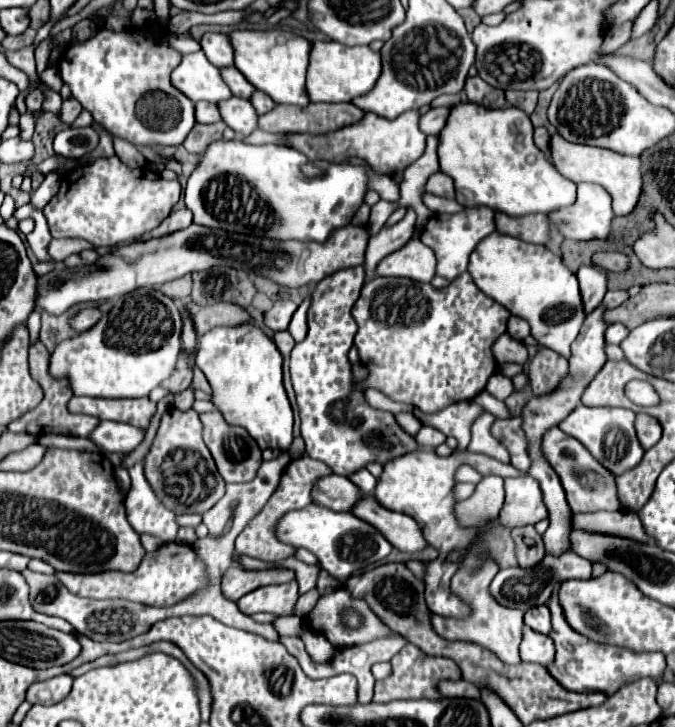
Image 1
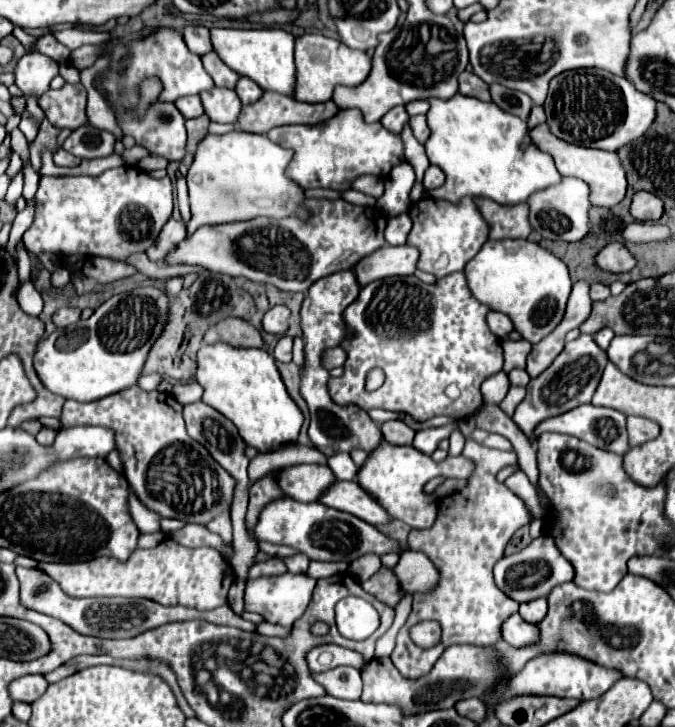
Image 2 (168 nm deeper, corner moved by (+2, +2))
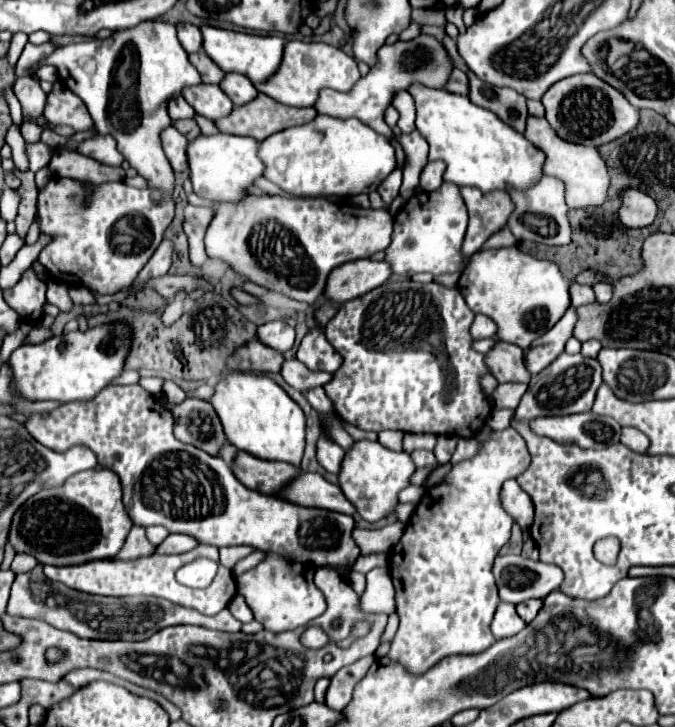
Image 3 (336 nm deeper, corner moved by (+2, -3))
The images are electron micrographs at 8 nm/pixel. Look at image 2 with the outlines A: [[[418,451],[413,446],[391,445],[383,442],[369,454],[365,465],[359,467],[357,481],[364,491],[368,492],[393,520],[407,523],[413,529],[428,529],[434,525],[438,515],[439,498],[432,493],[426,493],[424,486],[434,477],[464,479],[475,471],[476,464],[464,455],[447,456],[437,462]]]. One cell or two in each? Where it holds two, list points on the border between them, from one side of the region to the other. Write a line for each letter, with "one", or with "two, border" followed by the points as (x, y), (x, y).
A: one

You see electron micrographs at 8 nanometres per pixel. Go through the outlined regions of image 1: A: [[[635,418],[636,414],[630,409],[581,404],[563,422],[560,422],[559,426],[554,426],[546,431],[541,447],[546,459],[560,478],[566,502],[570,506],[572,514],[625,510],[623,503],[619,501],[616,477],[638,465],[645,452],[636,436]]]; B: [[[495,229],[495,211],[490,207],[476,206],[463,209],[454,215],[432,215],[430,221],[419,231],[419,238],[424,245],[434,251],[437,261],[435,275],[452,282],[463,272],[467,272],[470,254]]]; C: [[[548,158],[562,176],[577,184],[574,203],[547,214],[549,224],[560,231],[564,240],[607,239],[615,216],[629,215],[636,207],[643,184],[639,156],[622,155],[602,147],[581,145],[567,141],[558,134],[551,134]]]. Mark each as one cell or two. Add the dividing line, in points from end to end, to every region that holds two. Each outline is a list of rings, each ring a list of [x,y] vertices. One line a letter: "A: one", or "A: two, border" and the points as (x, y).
A: two, border (558, 427), (573, 436), (610, 470), (615, 477)
B: one
C: two, border (576, 183), (584, 181), (600, 185), (609, 195), (611, 210), (615, 215)

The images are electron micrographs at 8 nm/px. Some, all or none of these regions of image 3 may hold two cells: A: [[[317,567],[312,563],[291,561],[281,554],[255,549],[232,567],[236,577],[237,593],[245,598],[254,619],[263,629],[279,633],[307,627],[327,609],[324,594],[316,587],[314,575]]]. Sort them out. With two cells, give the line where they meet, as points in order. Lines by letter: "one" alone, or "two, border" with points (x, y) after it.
A: two, border (265, 553), (256, 565), (236, 577)

